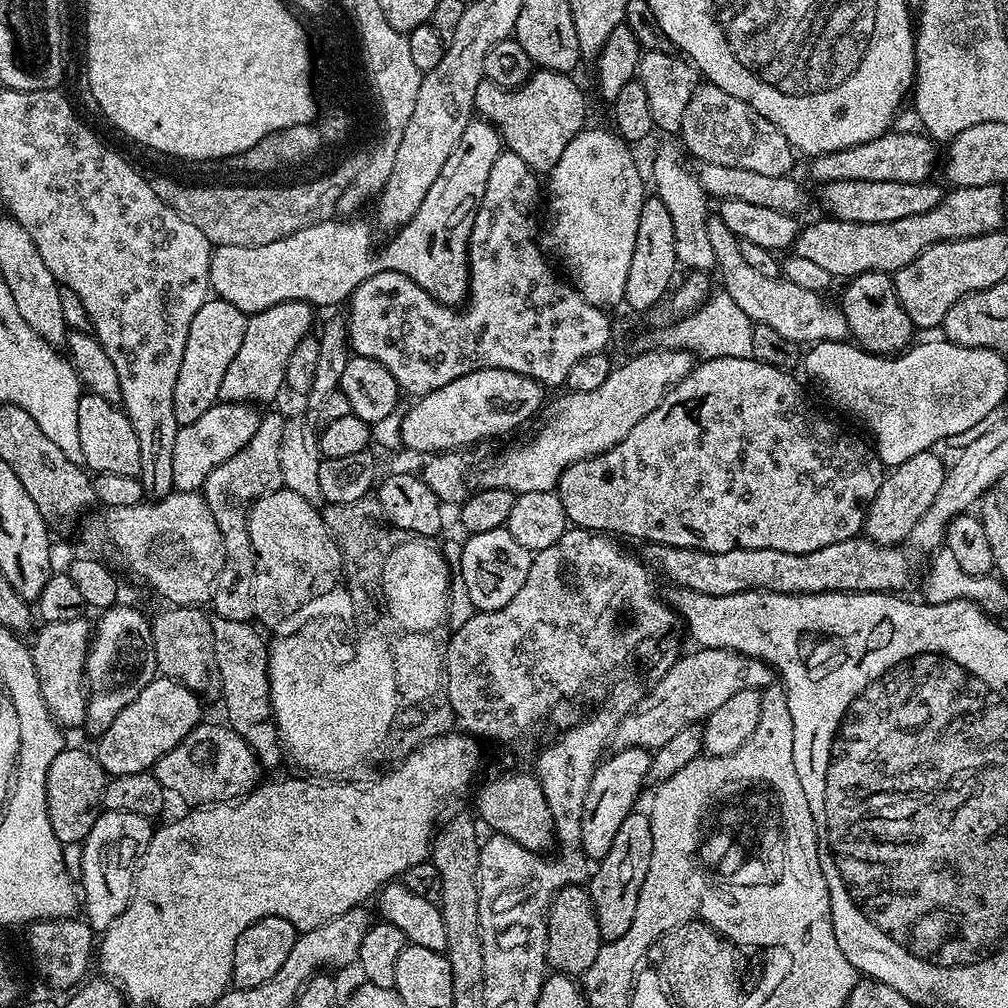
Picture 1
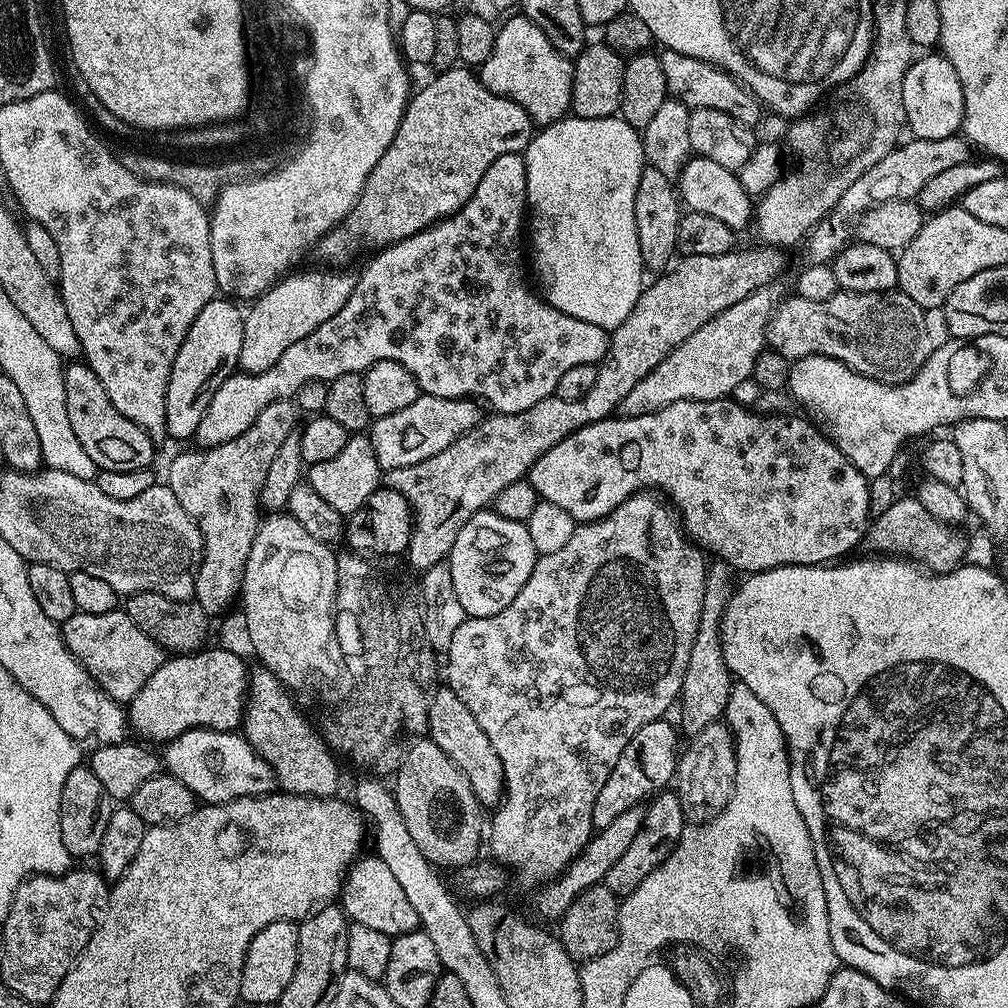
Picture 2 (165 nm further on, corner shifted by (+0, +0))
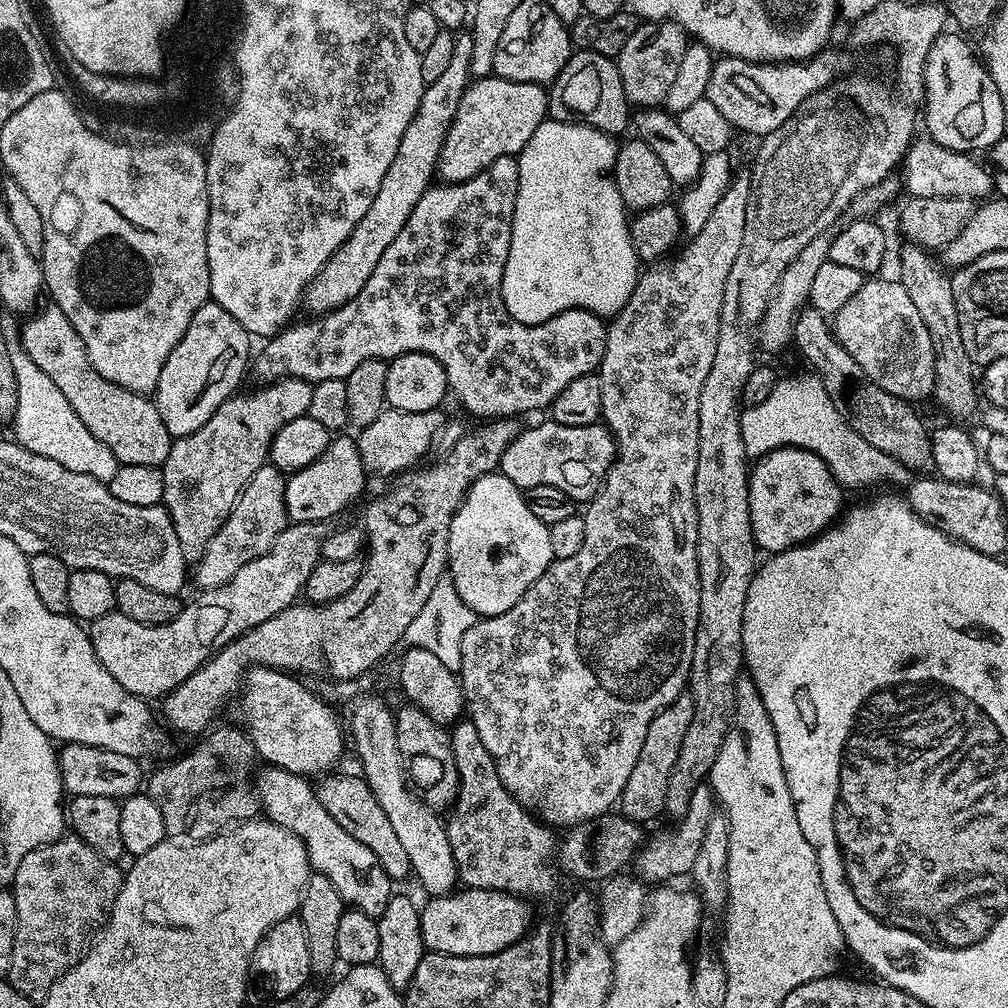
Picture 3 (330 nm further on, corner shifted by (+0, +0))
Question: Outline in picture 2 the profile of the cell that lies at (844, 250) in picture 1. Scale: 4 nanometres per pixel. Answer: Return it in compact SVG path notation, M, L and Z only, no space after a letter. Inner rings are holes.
M759 246L760 248L744 248L733 250L726 254L702 254L701 256L685 256L677 259L674 266L669 267L663 274L657 275L656 280L647 285L644 291L640 293L638 302L634 302L634 310L630 310L630 314L626 318L626 322L622 322L618 327L611 329L610 339L608 342L608 353L600 359L596 365L596 377L594 378L594 386L590 386L590 391L587 394L582 394L582 398L574 398L574 402L566 402L566 398L558 398L555 394L542 398L542 402L534 402L534 406L530 406L530 410L522 410L518 414L506 414L498 412L488 414L481 419L479 424L476 424L466 434L462 434L454 442L450 442L450 446L446 446L446 450L438 450L438 454L434 454L430 458L422 458L422 462L414 462L414 466L402 466L401 468L389 468L386 472L387 487L398 490L398 494L402 494L402 498L406 498L406 502L412 507L412 537L408 543L406 559L413 564L418 570L425 570L436 563L447 561L448 553L452 551L454 546L454 538L458 534L458 530L462 530L462 526L466 526L466 522L470 522L470 518L474 518L474 514L485 511L491 505L492 499L498 494L498 490L503 490L504 487L510 486L510 482L518 482L525 479L528 471L534 466L534 462L538 462L538 458L542 458L542 454L546 454L546 450L558 446L558 442L562 442L562 438L570 438L570 434L574 434L574 430L582 430L582 426L590 426L594 422L602 422L609 419L619 409L620 403L626 398L626 394L630 394L630 390L634 390L634 386L638 386L638 382L642 382L642 378L646 378L646 374L650 374L650 370L654 370L654 366L658 366L658 362L662 362L666 357L675 350L686 338L690 338L690 334L694 334L702 326L706 326L706 322L710 322L718 314L722 314L730 306L734 306L734 302L742 302L742 298L746 298L756 288L767 288L780 276L780 271L784 268L784 256L779 247L776 246Z

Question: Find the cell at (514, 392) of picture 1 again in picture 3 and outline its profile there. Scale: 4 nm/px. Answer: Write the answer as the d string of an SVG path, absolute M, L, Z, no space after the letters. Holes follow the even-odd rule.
M385 407L384 412L378 414L374 422L370 422L370 426L359 429L358 432L356 445L362 454L365 473L369 477L392 476L395 472L407 473L413 466L419 465L423 461L420 459L431 450L432 443L441 435L446 423L446 417L442 413L440 410L407 412Z

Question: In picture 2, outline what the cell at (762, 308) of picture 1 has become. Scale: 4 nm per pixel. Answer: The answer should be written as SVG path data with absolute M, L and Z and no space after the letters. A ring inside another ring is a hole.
M837 290L830 298L826 298L826 302L813 302L797 294L791 296L792 298L785 297L783 299L777 311L773 313L772 323L768 327L769 347L773 351L783 354L789 360L797 360L806 357L806 355L829 356L846 366L850 366L858 374L866 374L883 384L904 384L908 380L911 380L914 374L918 374L918 370L924 365L926 358L930 358L934 341L932 341L931 334L928 333L928 320L924 317L927 316L925 309L920 308L918 302L914 302L914 298L906 298L904 292L899 290L890 292L845 292L843 290Z

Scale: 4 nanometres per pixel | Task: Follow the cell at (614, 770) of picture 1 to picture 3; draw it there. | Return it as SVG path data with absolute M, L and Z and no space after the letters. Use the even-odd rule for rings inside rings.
M682 694L665 706L654 722L650 722L646 742L642 742L642 754L638 754L638 762L634 762L634 770L630 778L626 778L626 786L618 801L619 811L626 818L645 822L664 812L670 770L674 770L674 762L678 762L678 750L682 750L682 738L686 738L690 718L694 718L694 698L690 694Z

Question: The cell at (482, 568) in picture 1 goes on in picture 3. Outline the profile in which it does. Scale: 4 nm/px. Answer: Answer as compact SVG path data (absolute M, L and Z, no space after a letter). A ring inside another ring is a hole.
M498 470L479 476L468 488L464 501L450 522L448 566L458 597L477 617L497 616L551 566L550 527L526 506L524 492Z

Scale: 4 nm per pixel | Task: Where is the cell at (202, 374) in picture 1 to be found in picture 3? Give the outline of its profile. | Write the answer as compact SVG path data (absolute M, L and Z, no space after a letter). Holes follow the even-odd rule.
M214 302L203 304L190 318L182 342L174 346L170 358L166 358L166 366L162 366L162 378L158 378L154 393L158 414L162 414L162 422L166 422L166 430L172 437L197 432L218 406L239 389L236 387L244 371L247 373L250 368L248 340L250 333Z

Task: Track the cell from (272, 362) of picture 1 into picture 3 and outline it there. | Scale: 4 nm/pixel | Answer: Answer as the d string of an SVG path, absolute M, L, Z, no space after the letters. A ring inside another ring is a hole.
M457 35L454 55L450 57L448 69L433 84L425 87L422 102L418 102L418 110L414 110L414 118L410 118L410 126L406 126L406 134L402 134L402 142L398 142L398 154L394 154L394 162L390 162L390 170L386 170L386 178L382 178L382 186L378 186L378 194L374 194L370 210L362 214L362 222L354 226L350 238L342 242L342 246L326 262L326 266L322 266L318 275L308 283L302 304L305 309L308 307L312 311L309 313L332 312L338 306L350 302L350 298L354 298L354 294L358 294L358 290L366 286L370 274L374 274L374 266L378 266L382 254L386 254L386 246L390 246L390 242L398 238L402 226L406 226L406 218L410 218L414 206L418 206L418 202L433 183L437 173L436 164L448 137L450 122L454 122L458 102L462 102L464 89L470 83L471 53L471 35Z

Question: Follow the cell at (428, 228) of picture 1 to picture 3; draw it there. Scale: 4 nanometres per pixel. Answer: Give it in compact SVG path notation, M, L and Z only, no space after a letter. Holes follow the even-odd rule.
M498 75L473 79L458 102L454 122L436 164L439 179L446 184L457 184L474 178L482 170L503 156L519 157L530 142L530 134L548 116L548 94L545 85L530 82L510 82Z

